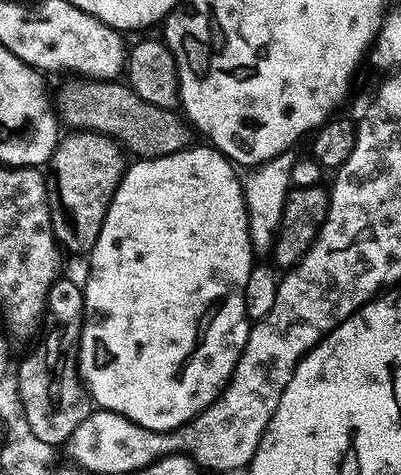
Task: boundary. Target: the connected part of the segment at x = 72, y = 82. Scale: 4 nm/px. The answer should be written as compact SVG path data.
M71 75L66 79L68 81L60 87L59 94L54 94L53 108L68 130L94 131L106 137L112 137L128 154L136 153L134 156L139 159L173 155L188 148L190 141L187 140L193 137L193 133L188 122L175 109L162 109L161 107L153 107L153 103L145 103L145 99L137 96L130 85L119 79L96 81L93 77L78 75Z

